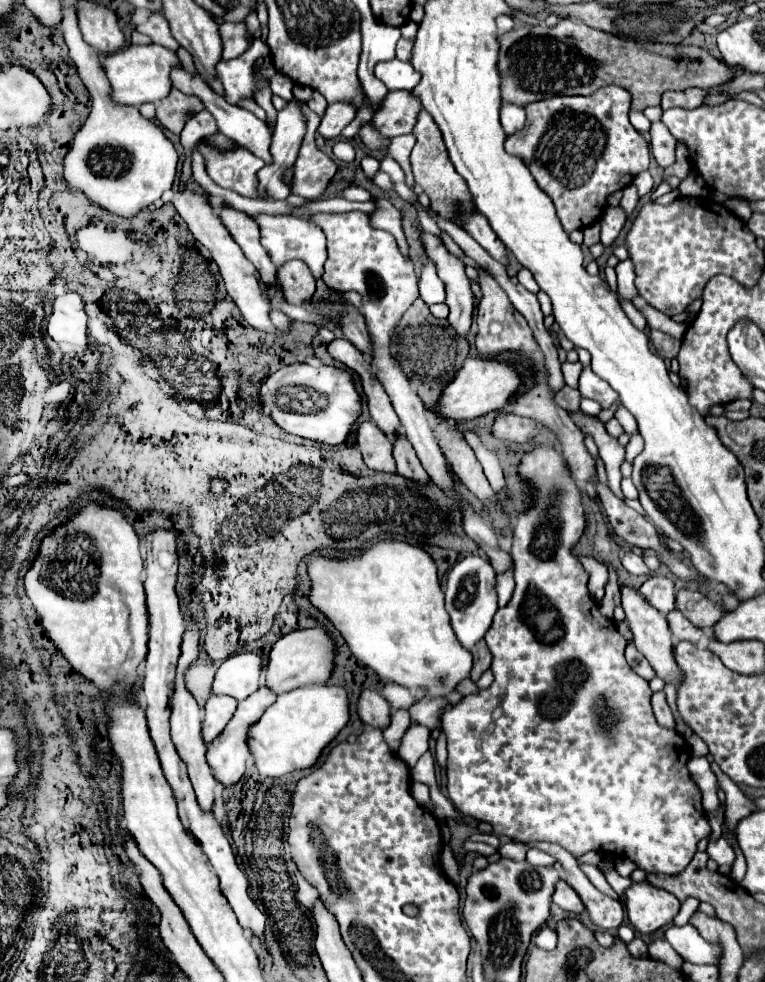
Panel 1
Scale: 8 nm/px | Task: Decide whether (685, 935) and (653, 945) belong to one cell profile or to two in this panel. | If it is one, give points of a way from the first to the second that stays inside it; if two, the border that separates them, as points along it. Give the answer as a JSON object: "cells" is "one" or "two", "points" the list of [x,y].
{"cells":"two","points":[[665,937],[672,945],[672,948],[685,961]]}

